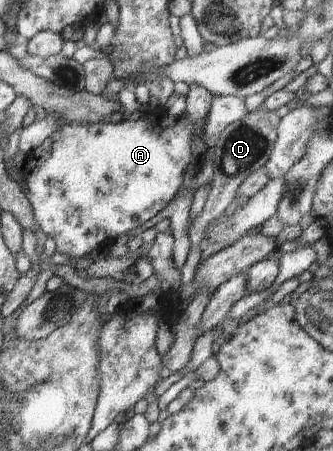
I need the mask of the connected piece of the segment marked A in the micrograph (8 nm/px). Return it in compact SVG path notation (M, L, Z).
M236 95L213 97L210 111L206 117L204 133L196 133L196 127L186 119L182 113L176 118L178 129L160 127L158 137L154 123L146 118L128 119L118 118L98 123L68 123L54 130L54 133L40 145L25 155L25 162L21 168L21 177L28 185L27 198L31 203L36 223L47 237L56 242L58 253L69 257L88 256L94 249L102 248L111 239L124 236L126 231L136 229L162 213L170 201L176 197L188 167L193 162L194 137L198 135L204 147L210 148L228 124L240 121L248 115L245 98Z

